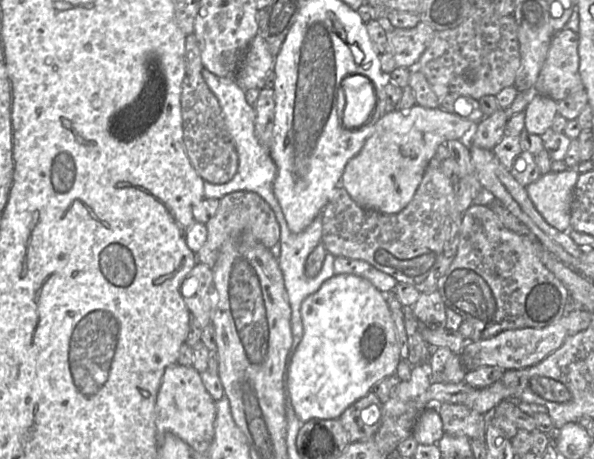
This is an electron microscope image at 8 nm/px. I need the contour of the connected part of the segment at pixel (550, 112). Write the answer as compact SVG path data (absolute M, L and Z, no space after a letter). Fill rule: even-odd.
M537 94L524 112L525 129L531 134L544 136L552 132L551 126L558 113L557 102L547 96Z

